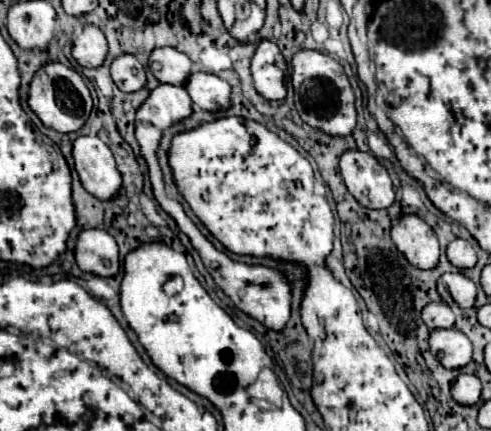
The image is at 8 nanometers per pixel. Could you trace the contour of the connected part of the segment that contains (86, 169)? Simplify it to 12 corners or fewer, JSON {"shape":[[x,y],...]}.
{"shape":[[97,136],[73,142],[83,188],[99,200],[121,190],[113,154]]}

